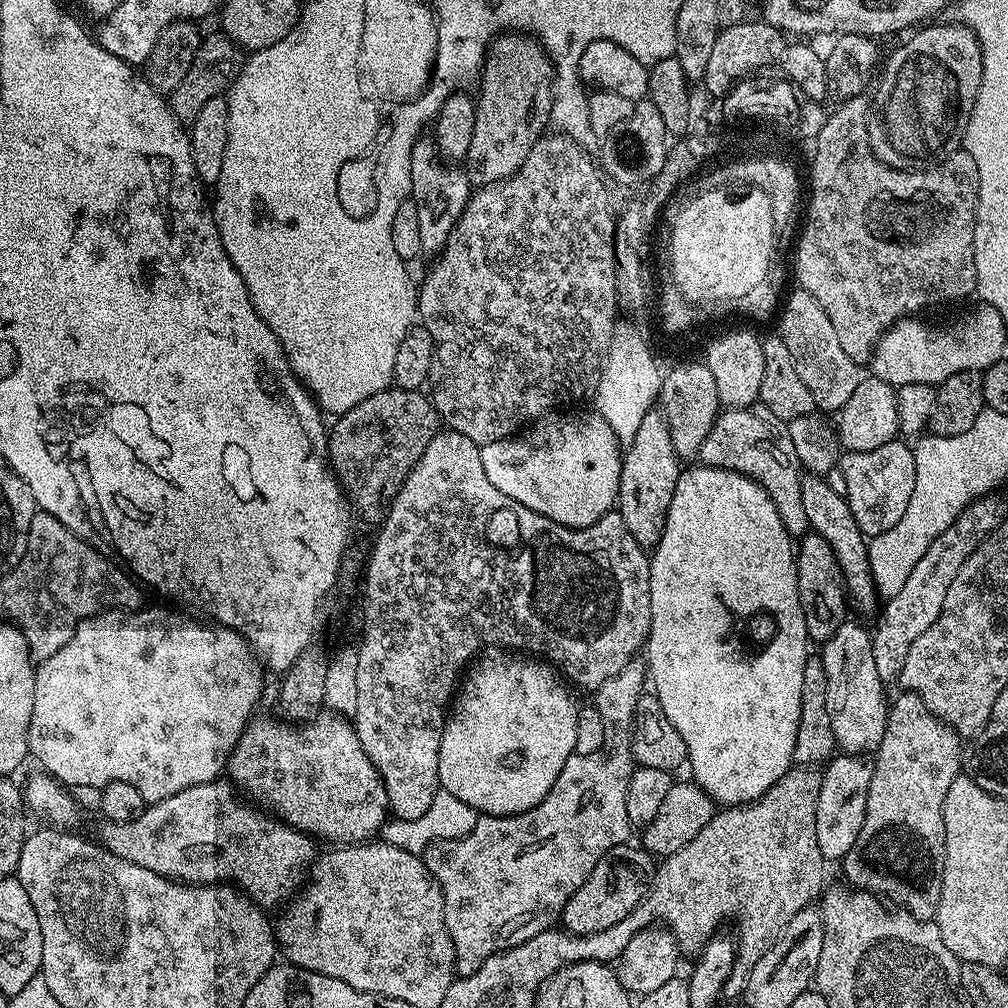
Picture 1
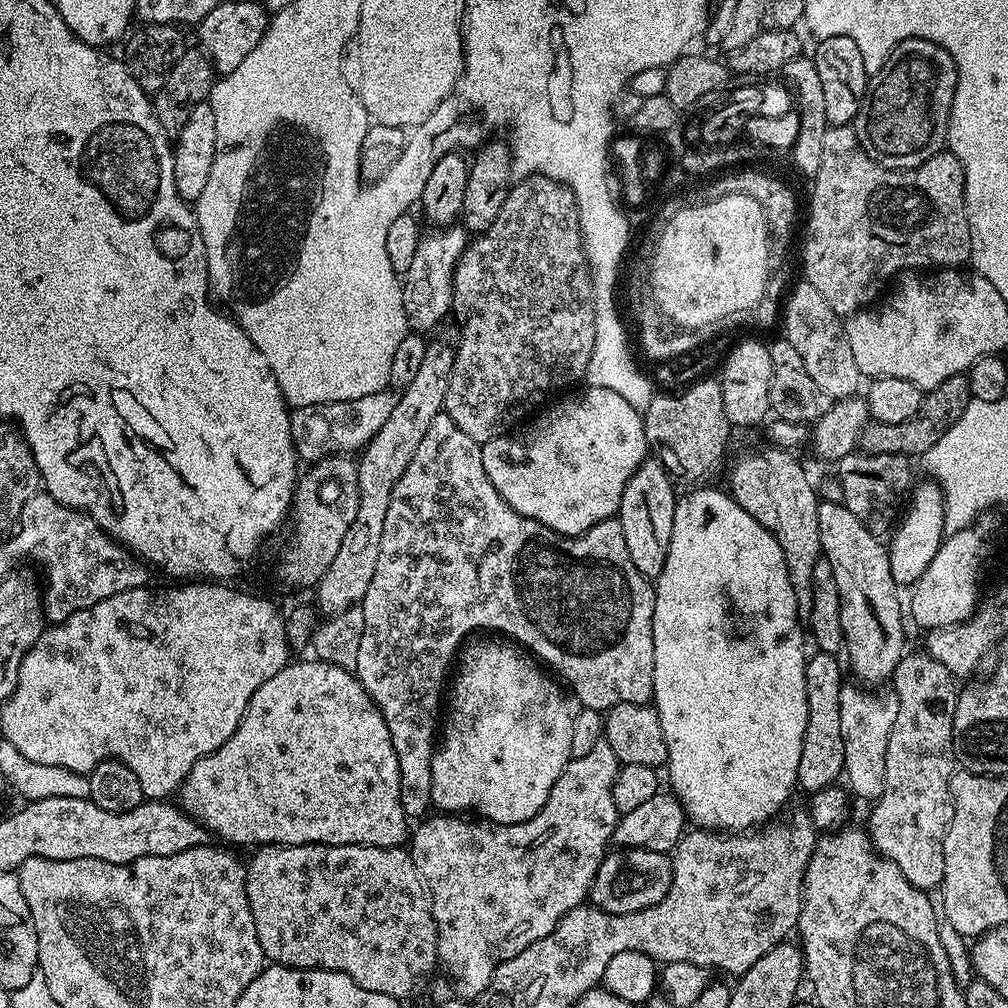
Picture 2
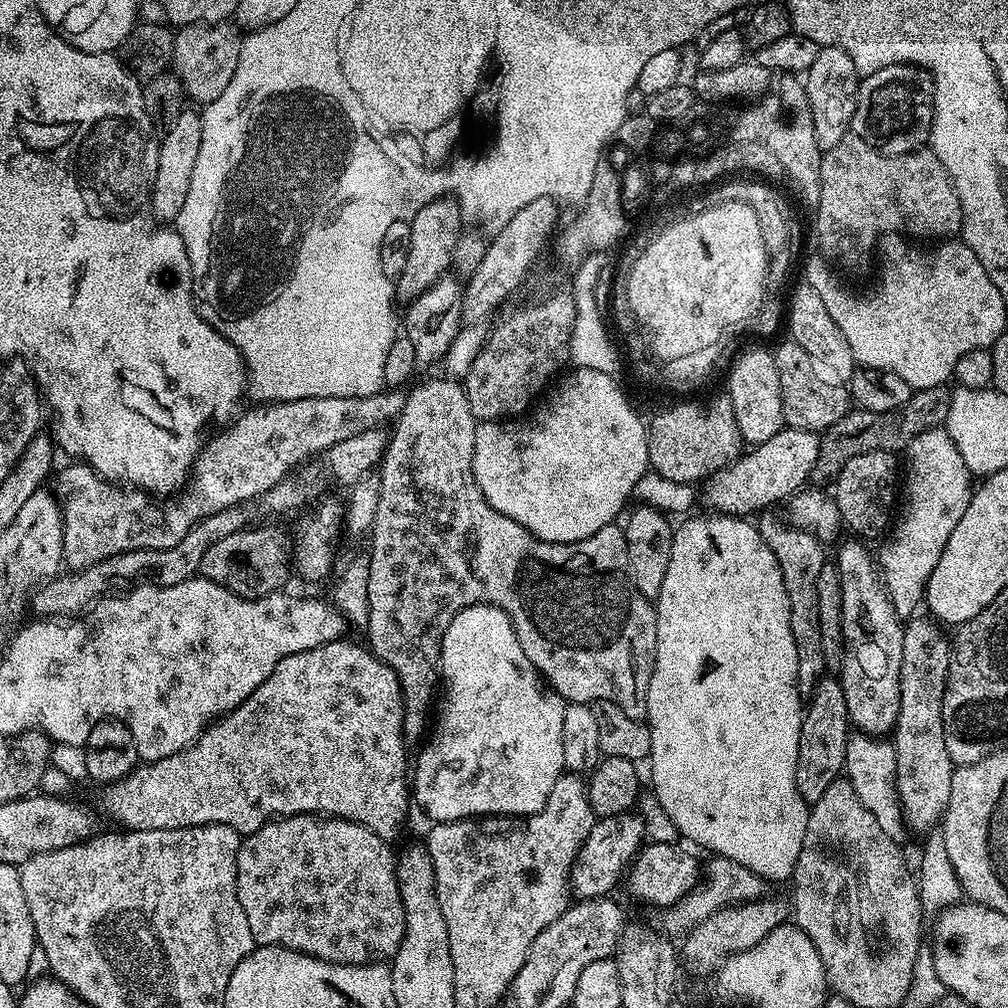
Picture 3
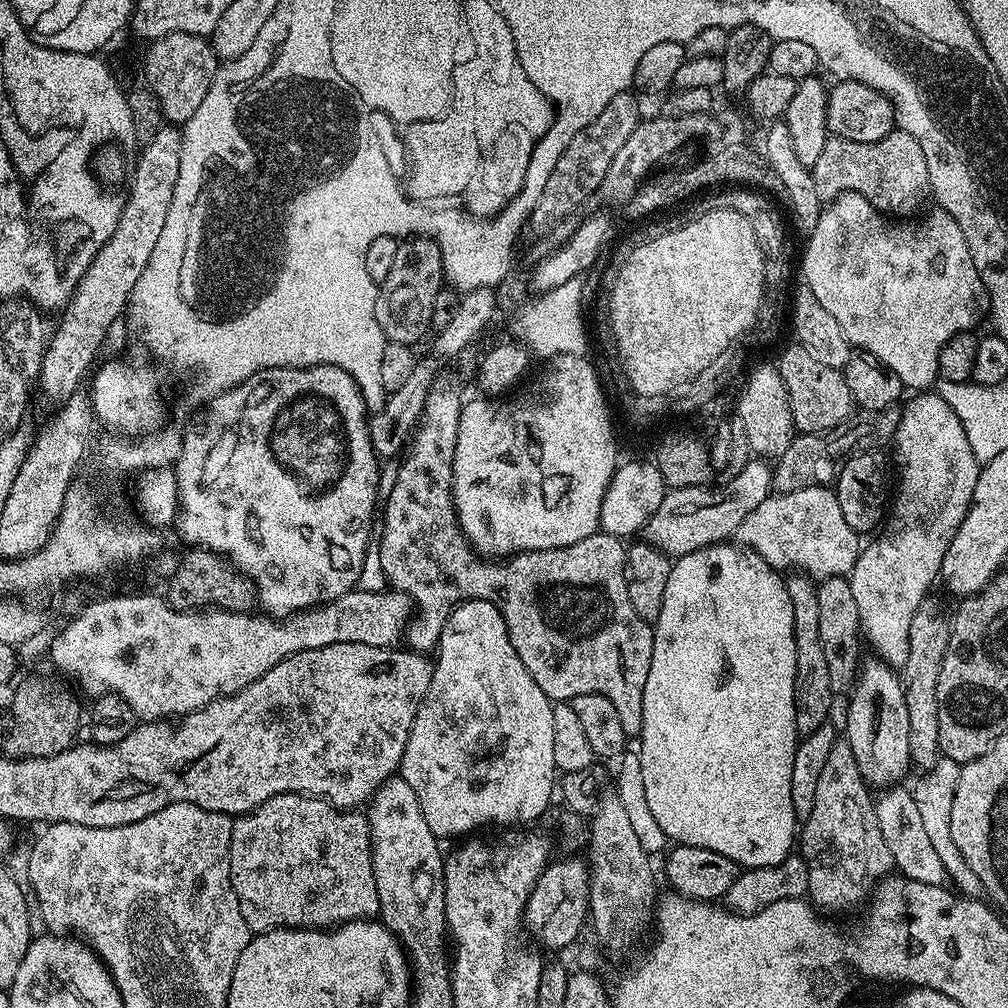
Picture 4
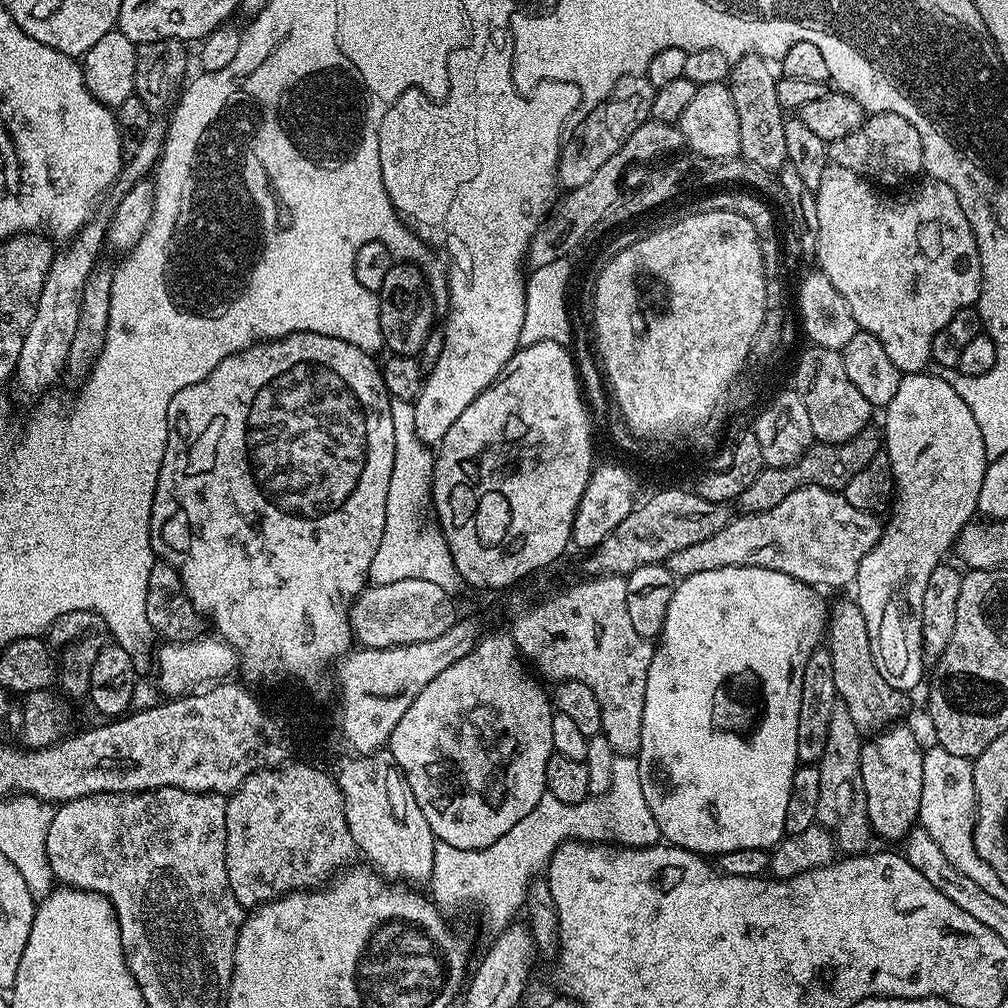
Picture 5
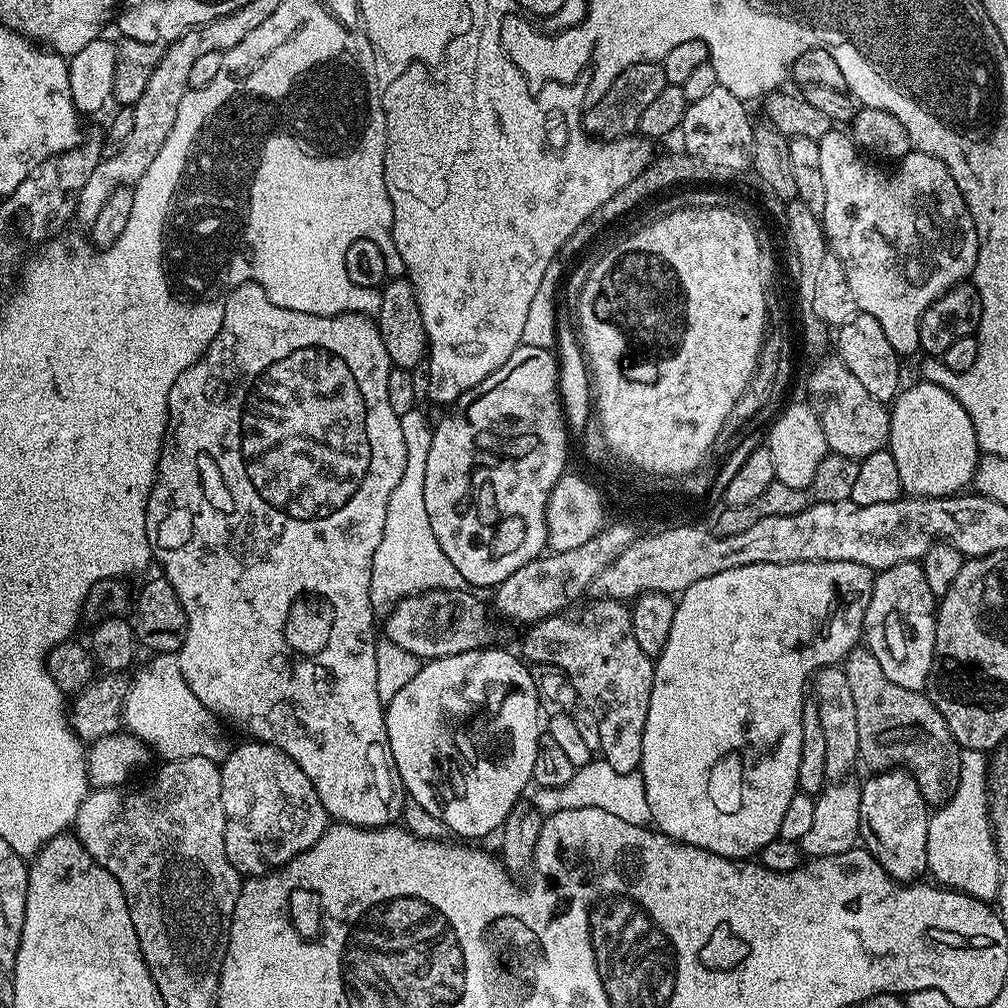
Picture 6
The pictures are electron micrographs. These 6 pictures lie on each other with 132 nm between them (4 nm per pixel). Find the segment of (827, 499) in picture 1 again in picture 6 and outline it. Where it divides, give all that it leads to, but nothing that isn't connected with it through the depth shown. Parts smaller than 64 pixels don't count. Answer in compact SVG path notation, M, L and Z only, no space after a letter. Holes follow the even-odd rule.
M890 768L887 772L869 775L868 781L860 784L860 840L872 857L880 863L882 870L890 874L890 878L901 882L916 882L920 875L928 872L926 858L926 838L928 837L928 817L930 805L924 799L922 790L918 790L918 782L909 772L902 768Z

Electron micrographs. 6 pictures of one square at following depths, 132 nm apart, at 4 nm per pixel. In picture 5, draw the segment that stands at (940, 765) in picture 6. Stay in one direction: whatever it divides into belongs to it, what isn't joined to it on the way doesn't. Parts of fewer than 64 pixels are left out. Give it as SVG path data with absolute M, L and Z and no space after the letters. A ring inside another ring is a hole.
M855 599L831 601L826 629L826 647L830 654L830 663L834 666L837 697L844 703L846 710L850 710L850 718L854 718L854 726L858 726L860 733L875 733L889 722L899 721L903 717L900 715L907 710L909 697L894 686L890 686L890 682L886 682L882 674L878 674L878 666L874 666L874 654L870 650L870 634L866 634L866 618L862 618L862 610L856 605Z

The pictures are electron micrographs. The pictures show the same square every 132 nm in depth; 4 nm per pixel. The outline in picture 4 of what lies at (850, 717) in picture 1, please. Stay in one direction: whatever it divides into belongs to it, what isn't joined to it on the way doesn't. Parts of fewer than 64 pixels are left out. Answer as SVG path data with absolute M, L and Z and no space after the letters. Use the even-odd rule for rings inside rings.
M888 786L881 796L875 797L878 830L882 830L882 838L890 849L895 871L914 882L926 882L930 886L945 887L949 883L946 866L938 859L934 846L930 846L930 837L923 826L922 814L918 810L918 802L914 802L911 791L904 786Z

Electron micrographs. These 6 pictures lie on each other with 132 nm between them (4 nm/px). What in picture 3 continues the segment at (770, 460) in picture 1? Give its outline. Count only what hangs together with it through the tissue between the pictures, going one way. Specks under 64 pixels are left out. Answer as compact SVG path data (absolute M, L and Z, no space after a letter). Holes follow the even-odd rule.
M772 510L759 513L758 527L774 558L778 558L780 563L782 582L786 582L786 594L790 598L790 630L794 634L794 650L798 650L798 686L801 693L811 694L816 683L826 675L822 630L818 626L818 574L826 563L825 545L814 534L774 513Z

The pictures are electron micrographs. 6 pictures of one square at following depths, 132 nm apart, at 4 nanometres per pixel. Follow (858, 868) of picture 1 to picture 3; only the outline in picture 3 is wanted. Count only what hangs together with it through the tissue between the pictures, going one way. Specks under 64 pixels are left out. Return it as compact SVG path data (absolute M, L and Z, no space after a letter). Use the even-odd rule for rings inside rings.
M935 619L916 620L904 624L902 638L902 670L900 671L900 709L894 729L896 746L896 789L904 808L904 822L909 829L928 834L944 819L950 802L950 782L954 765L946 750L942 698L950 666L949 637Z

